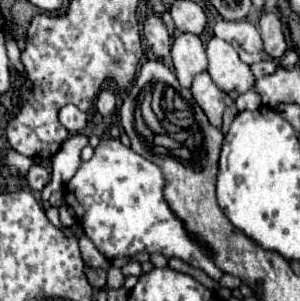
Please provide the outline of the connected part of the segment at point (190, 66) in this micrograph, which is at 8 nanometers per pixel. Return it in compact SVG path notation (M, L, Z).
M191 33L175 35L171 45L171 59L181 87L187 87L187 89L191 87L193 77L207 69L205 45L197 35L191 35Z

